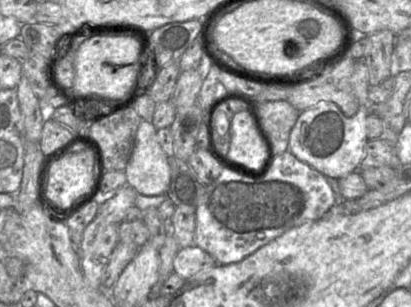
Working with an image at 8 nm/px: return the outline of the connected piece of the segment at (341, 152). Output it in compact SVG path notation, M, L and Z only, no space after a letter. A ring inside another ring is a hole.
M364 59L355 60L350 84L358 105L358 110L353 116L345 116L333 102L321 101L315 106L301 111L290 132L288 151L325 177L340 179L357 171L364 155L365 144L368 141L366 102L370 85Z

